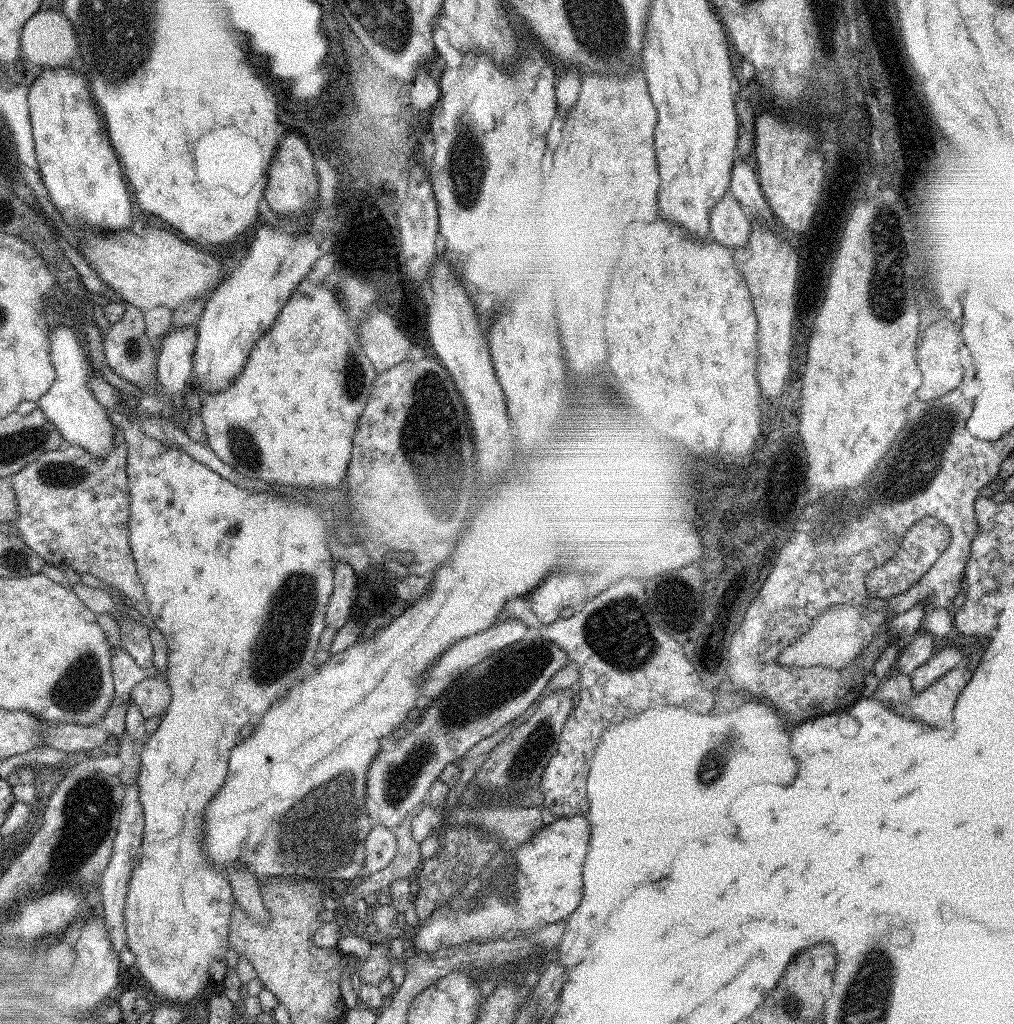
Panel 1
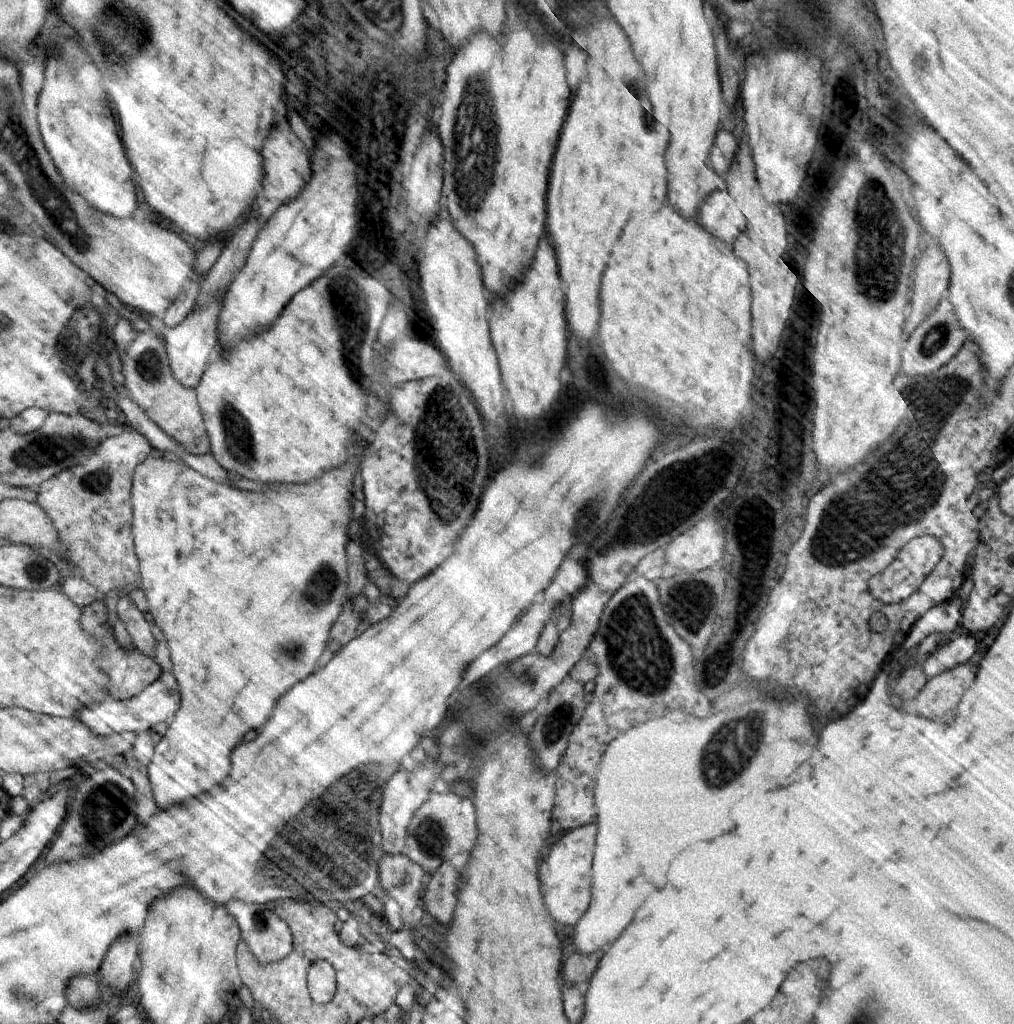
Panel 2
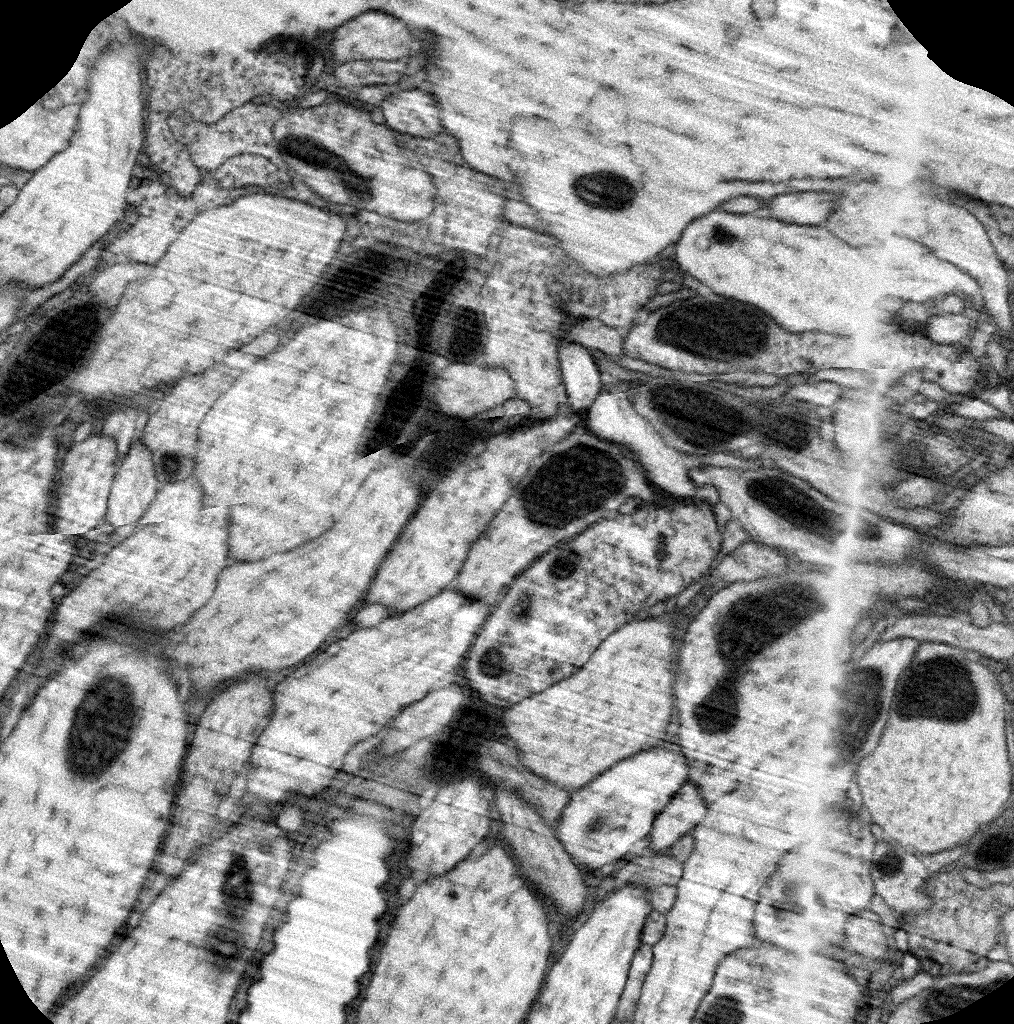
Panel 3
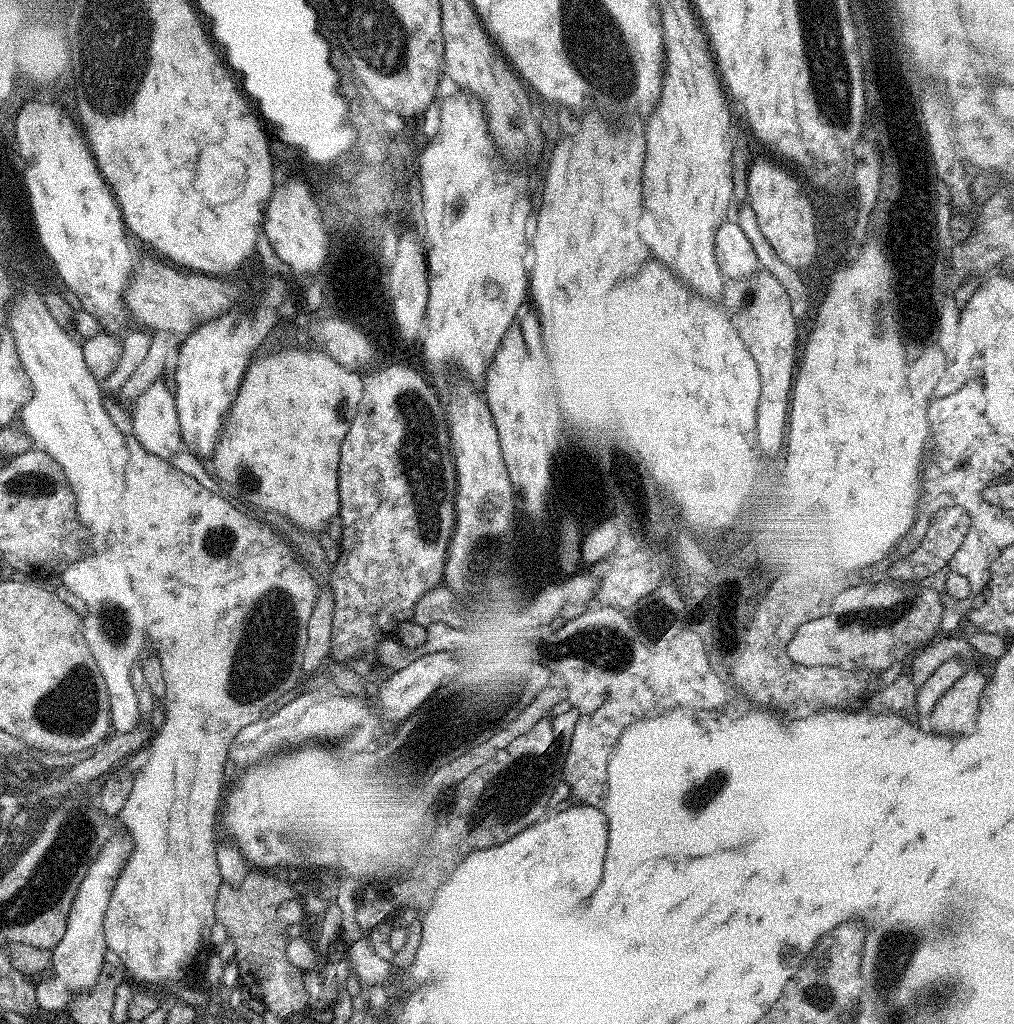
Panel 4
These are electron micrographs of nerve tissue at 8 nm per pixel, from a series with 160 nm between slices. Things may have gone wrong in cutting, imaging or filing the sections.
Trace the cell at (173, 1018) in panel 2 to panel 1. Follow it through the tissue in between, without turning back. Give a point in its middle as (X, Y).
(238, 581)

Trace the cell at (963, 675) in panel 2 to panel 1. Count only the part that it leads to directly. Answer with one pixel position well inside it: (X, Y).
(935, 705)

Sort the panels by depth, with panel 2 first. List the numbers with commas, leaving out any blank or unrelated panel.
2, 1, 4, 3

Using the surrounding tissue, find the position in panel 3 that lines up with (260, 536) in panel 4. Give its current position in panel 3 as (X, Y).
(682, 686)

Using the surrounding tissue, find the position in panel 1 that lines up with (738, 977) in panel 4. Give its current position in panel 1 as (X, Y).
(725, 989)

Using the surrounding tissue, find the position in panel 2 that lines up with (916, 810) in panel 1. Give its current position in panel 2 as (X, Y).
(925, 821)

